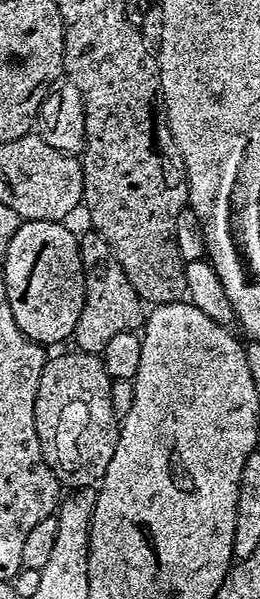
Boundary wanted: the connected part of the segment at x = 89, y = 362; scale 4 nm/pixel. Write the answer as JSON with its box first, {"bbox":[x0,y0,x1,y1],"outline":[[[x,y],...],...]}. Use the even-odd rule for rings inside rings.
{"bbox":[35,352,121,491],"outline":[[[70,352],[52,356],[41,371],[35,426],[45,463],[57,475],[60,486],[74,491],[98,486],[105,471],[109,471],[113,451],[117,451],[121,421],[113,411],[112,379],[105,371],[102,356]]]}

